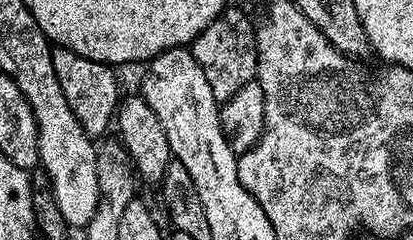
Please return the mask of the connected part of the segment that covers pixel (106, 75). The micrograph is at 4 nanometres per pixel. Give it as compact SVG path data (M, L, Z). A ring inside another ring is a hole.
M52 45L51 52L53 69L69 102L69 108L78 129L88 138L98 139L98 134L105 133L110 122L112 125L121 101L119 82L115 79L116 71L108 63L89 60L64 46Z

